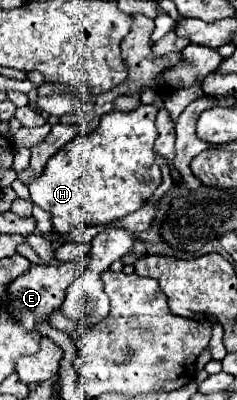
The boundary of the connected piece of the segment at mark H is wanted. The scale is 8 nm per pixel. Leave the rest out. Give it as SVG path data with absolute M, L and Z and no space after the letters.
M141 104L131 112L109 112L101 116L101 122L93 134L81 134L69 144L65 144L55 156L49 158L39 178L29 184L31 200L41 206L53 218L53 230L57 234L67 234L79 224L85 226L107 226L113 220L119 220L135 210L139 210L159 188L161 170L153 160L153 144L159 136L157 126L157 108Z

